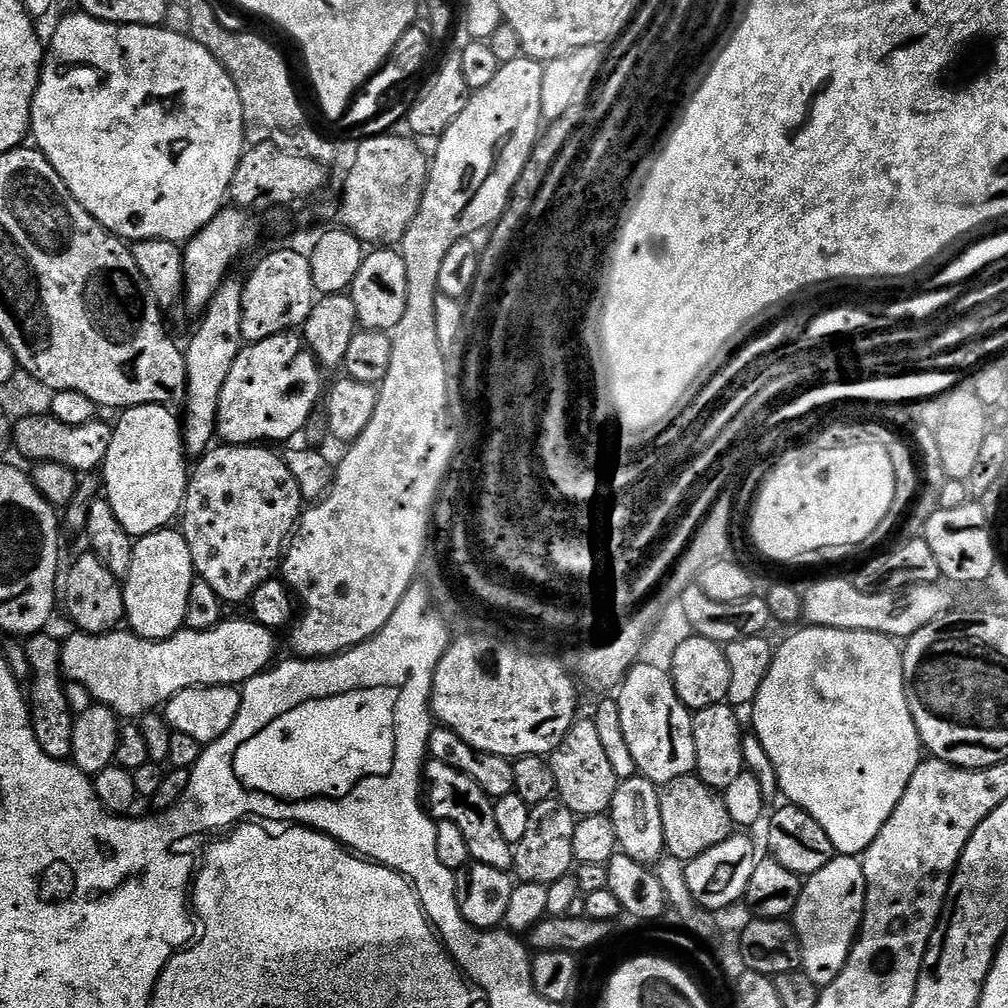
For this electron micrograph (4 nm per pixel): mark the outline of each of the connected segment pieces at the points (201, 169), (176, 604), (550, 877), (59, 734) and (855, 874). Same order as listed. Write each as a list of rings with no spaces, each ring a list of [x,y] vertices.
[[[76,10],[73,16],[64,16],[60,25],[52,32],[44,53],[44,64],[40,68],[40,81],[32,99],[31,139],[35,147],[48,159],[50,166],[66,182],[70,194],[86,209],[107,232],[113,232],[125,242],[138,240],[169,240],[172,244],[183,245],[200,231],[225,207],[228,187],[234,178],[234,170],[240,157],[246,151],[244,139],[244,115],[242,98],[238,98],[238,86],[230,74],[191,35],[171,32],[166,26],[151,24],[103,24],[98,18],[87,16],[83,10]]]
[[[175,527],[159,528],[134,543],[134,562],[123,577],[124,618],[127,627],[144,640],[165,640],[184,628],[190,586],[197,579],[184,533]]]
[[[559,798],[531,805],[530,823],[526,825],[526,835],[522,838],[522,842],[514,845],[512,850],[511,871],[519,883],[538,882],[550,885],[573,871],[576,864],[574,826],[577,819],[576,813]]]
[[[37,634],[27,637],[24,649],[26,658],[30,658],[30,715],[32,717],[32,729],[38,738],[38,746],[50,758],[65,762],[72,759],[72,721],[74,714],[66,702],[64,693],[65,677],[60,667],[61,641],[55,640],[49,634]]]
[[[837,854],[830,862],[826,862],[826,866],[822,866],[822,870],[818,870],[818,874],[807,877],[803,881],[794,913],[794,927],[796,938],[800,942],[802,971],[815,984],[823,986],[834,982],[834,978],[838,978],[838,974],[846,966],[848,956],[852,952],[852,946],[858,939],[860,925],[864,918],[864,903],[867,897],[864,862],[863,859],[855,856]]]

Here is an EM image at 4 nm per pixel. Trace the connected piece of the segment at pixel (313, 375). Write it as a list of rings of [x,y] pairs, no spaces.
[[[283,332],[278,334],[274,338],[266,338],[262,342],[257,344],[248,344],[241,347],[238,358],[234,362],[234,366],[230,366],[230,374],[226,378],[226,386],[222,386],[222,398],[220,399],[220,405],[218,406],[218,418],[216,419],[216,430],[219,439],[225,444],[255,444],[259,445],[261,442],[272,442],[268,440],[288,440],[291,436],[296,436],[304,427],[308,424],[308,419],[312,416],[312,411],[316,408],[316,403],[321,403],[322,392],[320,396],[320,375],[322,375],[322,369],[319,364],[316,363],[314,354],[308,349],[307,344],[299,335],[292,332]]]

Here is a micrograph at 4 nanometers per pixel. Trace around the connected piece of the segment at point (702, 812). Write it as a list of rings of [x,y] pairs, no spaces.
[[[695,774],[674,778],[674,782],[663,785],[660,805],[662,834],[667,855],[683,862],[698,858],[698,854],[706,854],[706,850],[726,842],[734,834],[734,825],[726,810],[723,795],[717,789],[703,784]]]

